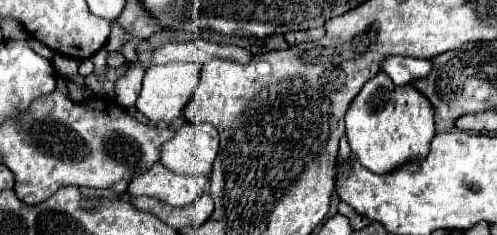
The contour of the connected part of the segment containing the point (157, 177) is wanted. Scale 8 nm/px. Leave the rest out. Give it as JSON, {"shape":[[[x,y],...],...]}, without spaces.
{"shape":[[[155,163],[149,171],[129,183],[127,193],[155,197],[171,207],[185,207],[203,193],[205,183],[207,179],[203,175],[179,175],[161,163]]]}

